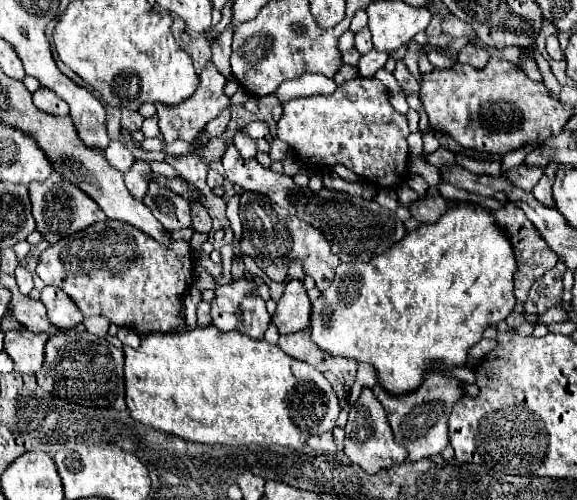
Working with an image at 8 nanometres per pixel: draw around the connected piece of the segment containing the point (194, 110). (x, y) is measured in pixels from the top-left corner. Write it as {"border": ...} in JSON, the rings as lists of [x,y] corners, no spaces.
{"border":[[[208,63],[208,67],[200,75],[200,87],[198,87],[198,91],[186,103],[180,103],[180,105],[168,107],[168,109],[164,109],[164,105],[156,105],[158,127],[160,127],[160,133],[164,137],[164,143],[172,143],[176,139],[194,141],[198,137],[198,133],[202,131],[202,127],[208,121],[212,121],[214,117],[218,117],[222,109],[226,109],[230,104],[241,105],[248,101],[250,95],[242,86],[239,87],[237,93],[232,97],[226,97],[224,91],[222,91],[224,83],[226,83],[226,79],[216,71],[214,63]]]}

